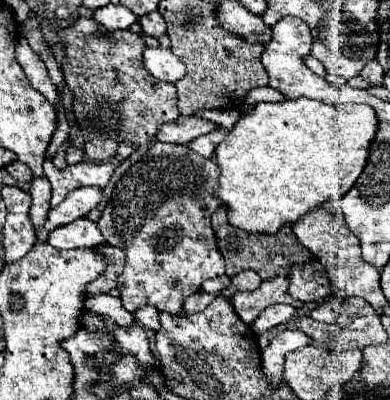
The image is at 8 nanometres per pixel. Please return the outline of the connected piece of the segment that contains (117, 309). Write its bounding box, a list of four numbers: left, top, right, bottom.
[85,294,135,328]

